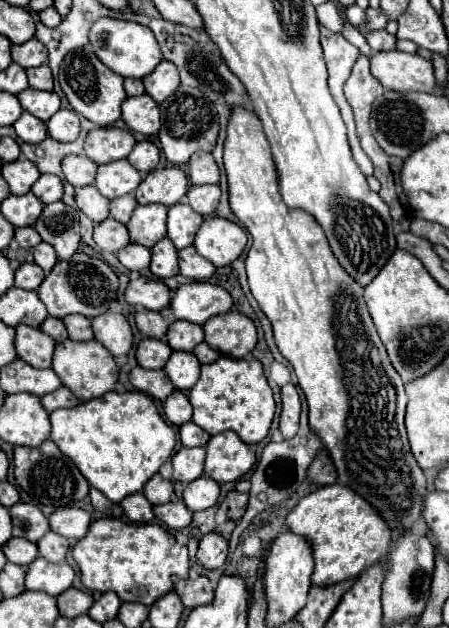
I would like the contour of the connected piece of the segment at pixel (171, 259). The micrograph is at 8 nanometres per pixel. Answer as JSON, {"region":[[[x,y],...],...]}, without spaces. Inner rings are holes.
{"region":[[[169,238],[159,240],[151,248],[151,266],[149,266],[149,270],[157,278],[171,278],[171,276],[179,274],[177,248],[173,246],[173,242],[169,242]]]}

